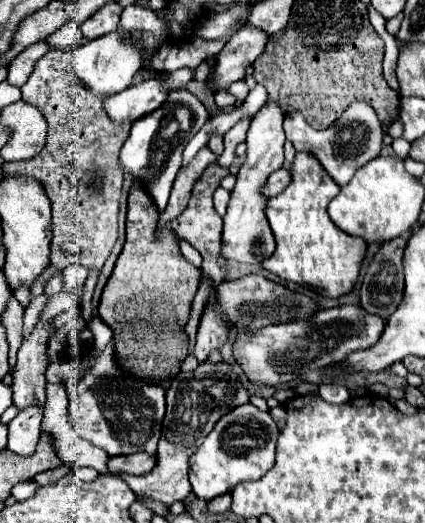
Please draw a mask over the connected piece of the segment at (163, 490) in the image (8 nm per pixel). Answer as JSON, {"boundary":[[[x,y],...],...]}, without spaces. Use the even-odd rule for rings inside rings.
{"boundary":[[[202,363],[190,373],[178,373],[172,387],[166,393],[166,417],[162,423],[162,437],[158,443],[158,465],[146,475],[120,475],[136,495],[146,495],[164,505],[174,501],[184,501],[192,487],[188,481],[188,457],[202,445],[204,437],[210,433],[214,423],[226,415],[230,409],[248,403],[248,391],[240,385],[234,367],[226,363]]]}

